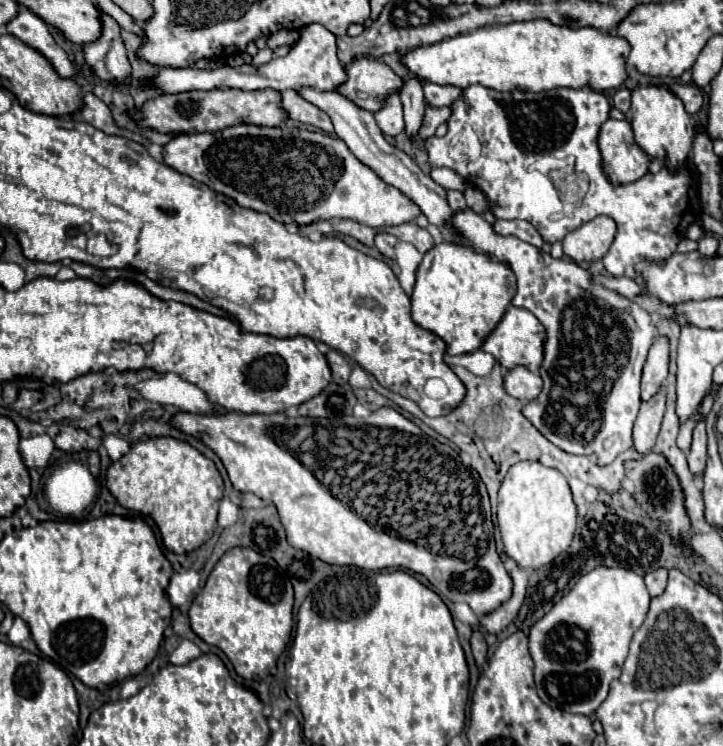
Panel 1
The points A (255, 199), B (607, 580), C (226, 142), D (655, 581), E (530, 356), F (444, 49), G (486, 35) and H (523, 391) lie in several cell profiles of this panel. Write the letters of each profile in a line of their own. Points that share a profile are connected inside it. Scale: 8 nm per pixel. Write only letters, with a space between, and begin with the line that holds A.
A C
B
D
E
F G
H

